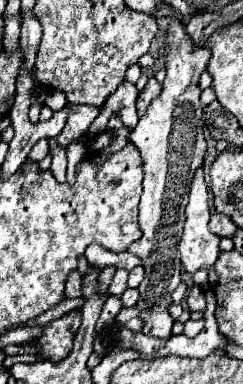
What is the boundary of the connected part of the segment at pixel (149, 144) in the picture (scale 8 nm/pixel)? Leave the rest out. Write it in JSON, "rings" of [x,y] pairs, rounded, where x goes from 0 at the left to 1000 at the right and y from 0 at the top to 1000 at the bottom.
{"rings":[[[708,47],[679,115],[679,182],[687,203],[671,234],[638,266],[621,266],[597,302],[580,302],[556,339],[531,344],[531,365],[564,380],[588,411],[597,464],[588,505],[572,526],[572,589],[588,615],[547,630],[523,651],[580,672],[597,698],[597,724],[572,740],[572,781],[556,802],[580,813],[588,870],[695,880],[712,854],[712,828],[695,797],[712,792],[704,766],[745,734],[745,677],[728,661],[728,635],[745,625],[761,578],[761,531],[778,516],[778,484],[802,443],[827,432],[844,406],[835,359],[835,281],[819,266],[827,229],[819,198],[852,177],[868,130],[844,120],[798,120],[761,78],[757,55]]]}

